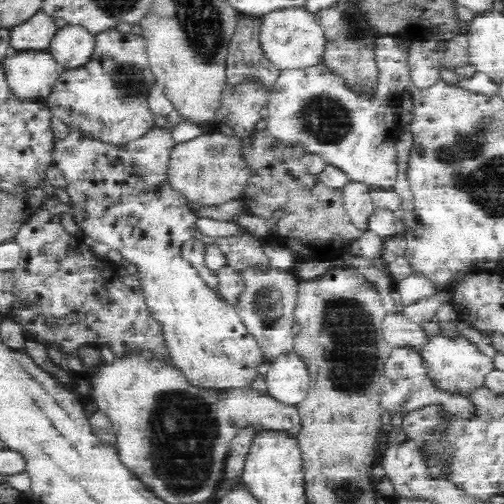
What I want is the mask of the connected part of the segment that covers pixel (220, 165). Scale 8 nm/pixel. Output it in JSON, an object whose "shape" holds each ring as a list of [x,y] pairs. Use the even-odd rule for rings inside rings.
{"shape":[[[202,133],[183,143],[177,143],[171,155],[168,169],[168,181],[182,191],[190,202],[199,202],[202,206],[219,205],[231,199],[238,199],[249,178],[249,170],[240,155],[241,139],[232,135],[224,136],[220,133]]]}

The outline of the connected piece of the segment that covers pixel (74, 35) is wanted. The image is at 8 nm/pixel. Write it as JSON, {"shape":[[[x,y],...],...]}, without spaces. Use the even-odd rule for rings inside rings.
{"shape":[[[67,24],[54,36],[48,52],[53,55],[58,70],[74,70],[89,64],[95,54],[95,35],[84,26]]]}

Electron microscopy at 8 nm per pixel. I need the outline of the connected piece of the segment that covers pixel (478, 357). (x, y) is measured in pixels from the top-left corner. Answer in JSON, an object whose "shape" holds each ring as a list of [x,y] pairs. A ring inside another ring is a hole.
{"shape":[[[441,333],[430,334],[430,336],[426,334],[419,351],[426,363],[426,370],[430,378],[438,387],[451,393],[465,394],[474,387],[482,386],[485,376],[495,369],[492,358],[488,354],[484,354],[482,350],[478,350],[478,346],[474,342],[470,342],[468,338],[460,334],[452,336],[452,338]]]}

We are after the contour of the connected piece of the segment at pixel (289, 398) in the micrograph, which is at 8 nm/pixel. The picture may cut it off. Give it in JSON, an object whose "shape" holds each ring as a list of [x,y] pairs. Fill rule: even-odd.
{"shape":[[[294,350],[275,358],[263,378],[267,393],[288,406],[297,406],[309,389],[306,363],[302,362]]]}

